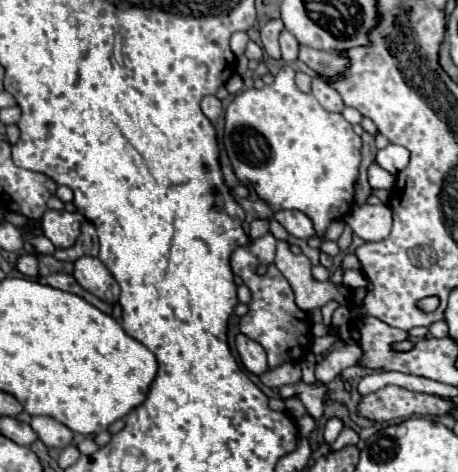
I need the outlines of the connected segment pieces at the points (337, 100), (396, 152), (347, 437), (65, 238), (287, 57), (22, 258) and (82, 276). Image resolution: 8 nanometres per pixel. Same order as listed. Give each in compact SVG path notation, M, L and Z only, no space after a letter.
M314 78L312 80L312 96L328 112L342 112L344 110L344 104L342 104L340 94L332 86L328 86L324 80L320 80L320 78Z
M388 144L384 150L378 150L376 154L376 164L394 176L408 164L408 160L410 160L408 150L398 144Z
M344 428L342 432L340 432L340 436L334 440L334 444L332 444L332 450L340 450L340 448L344 448L344 446L350 446L350 444L358 444L358 434L352 430L352 428Z
M46 210L42 216L42 232L44 236L56 246L56 248L70 248L78 234L80 234L80 222L84 218L78 212L66 212L66 210Z
M288 30L280 34L280 50L282 50L282 60L288 64L294 62L298 56L298 40Z
M20 254L18 260L16 260L16 270L22 276L36 278L38 276L38 260L36 260L36 256L34 254Z
M82 256L74 262L74 274L76 282L92 292L94 296L98 296L100 300L106 302L114 302L116 298L116 280L112 276L112 272L100 262L100 258L96 256Z

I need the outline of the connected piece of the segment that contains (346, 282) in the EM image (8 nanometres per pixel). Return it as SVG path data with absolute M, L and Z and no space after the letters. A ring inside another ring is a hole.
M346 270L344 272L344 280L342 280L344 288L354 290L354 288L360 288L360 286L366 286L366 284L368 284L368 280L360 270Z

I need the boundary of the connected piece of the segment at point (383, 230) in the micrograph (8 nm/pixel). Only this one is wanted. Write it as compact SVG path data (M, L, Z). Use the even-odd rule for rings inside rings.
M362 204L362 206L354 206L344 216L344 222L364 242L380 242L390 234L392 212L386 204L378 204L378 206Z

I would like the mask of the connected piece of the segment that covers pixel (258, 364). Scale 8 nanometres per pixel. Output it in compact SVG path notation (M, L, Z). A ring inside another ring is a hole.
M238 334L236 338L236 344L238 344L238 354L240 354L240 360L244 364L244 368L256 376L264 374L268 370L268 362L266 362L266 352L262 350L262 346L258 346L258 342L254 340L248 340L246 336Z

